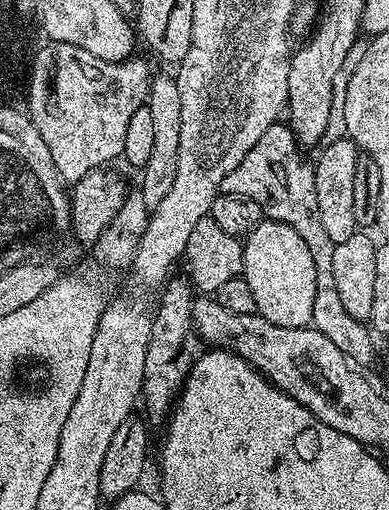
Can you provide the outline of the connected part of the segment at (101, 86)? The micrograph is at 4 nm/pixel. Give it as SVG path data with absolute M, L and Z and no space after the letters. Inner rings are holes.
M49 42L38 52L27 113L39 128L62 182L78 182L91 171L108 167L112 158L122 157L127 123L149 96L149 66L137 61L99 60L75 44L62 42Z

